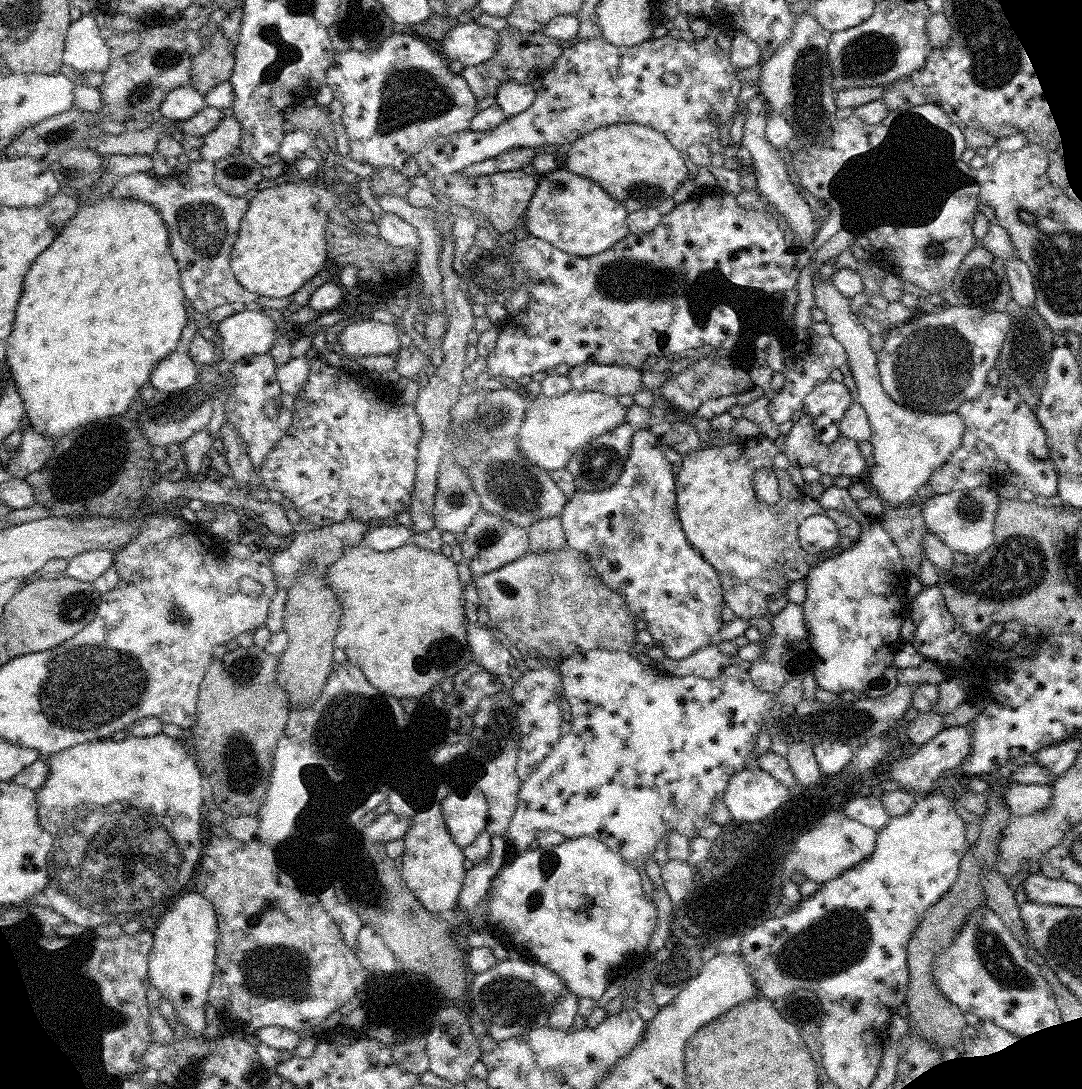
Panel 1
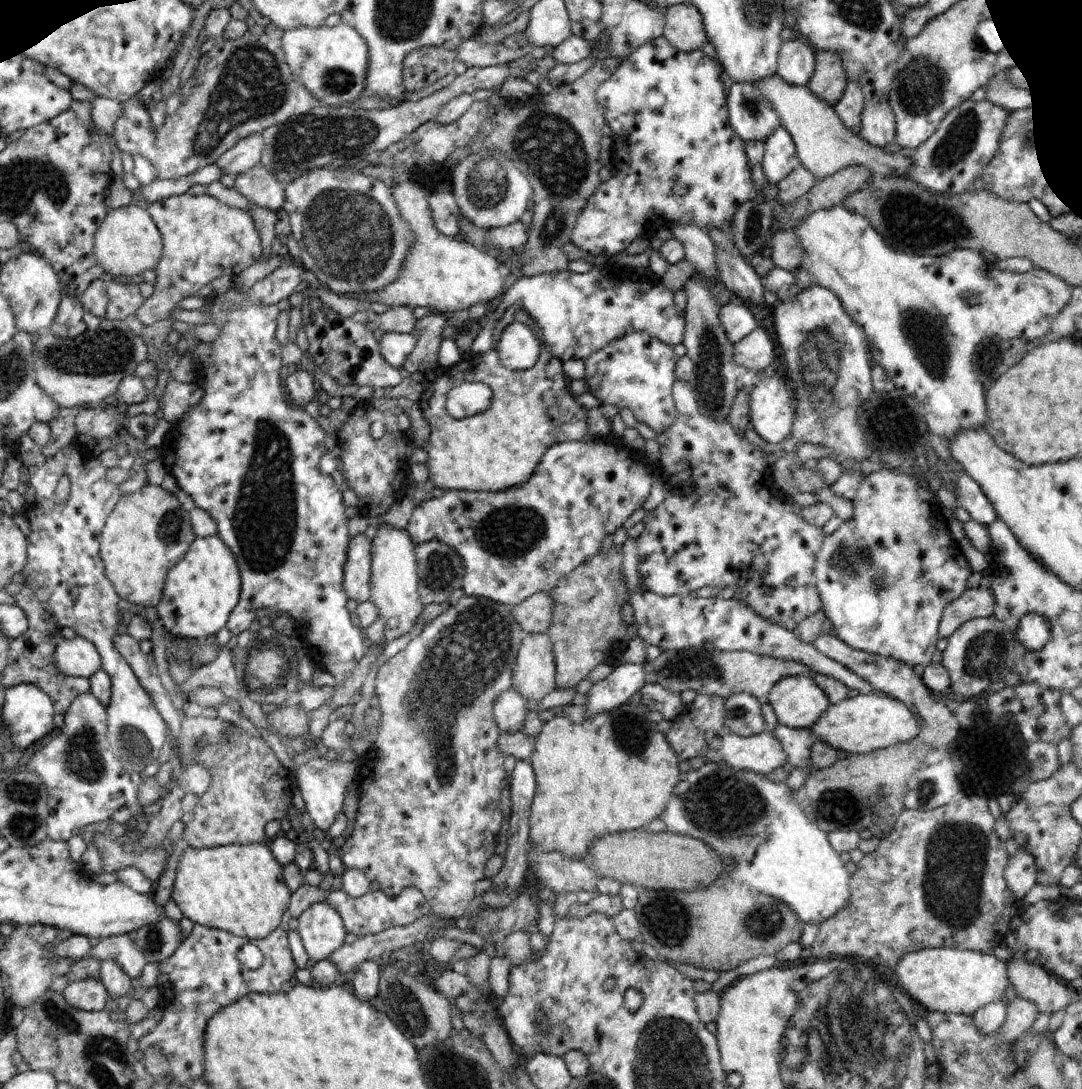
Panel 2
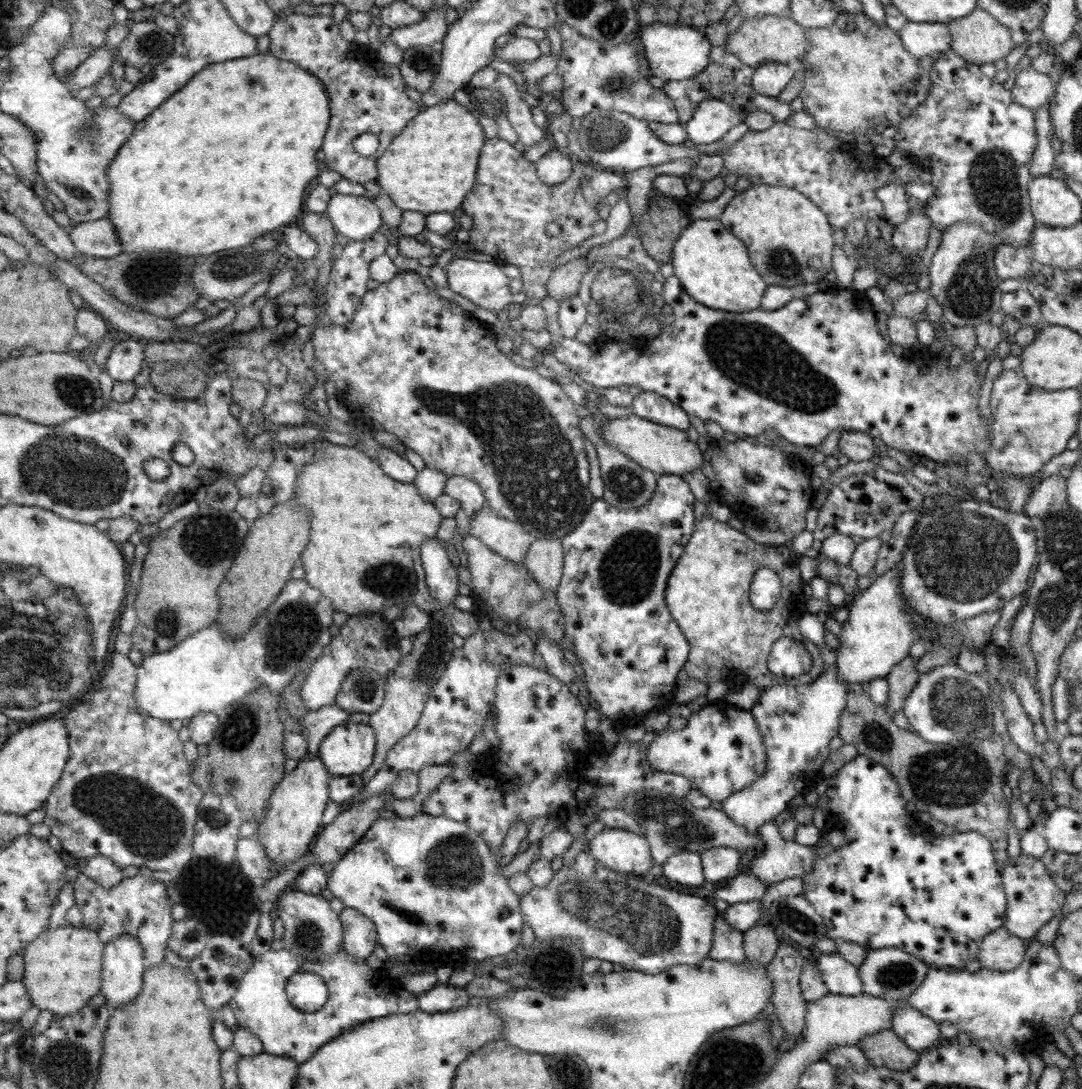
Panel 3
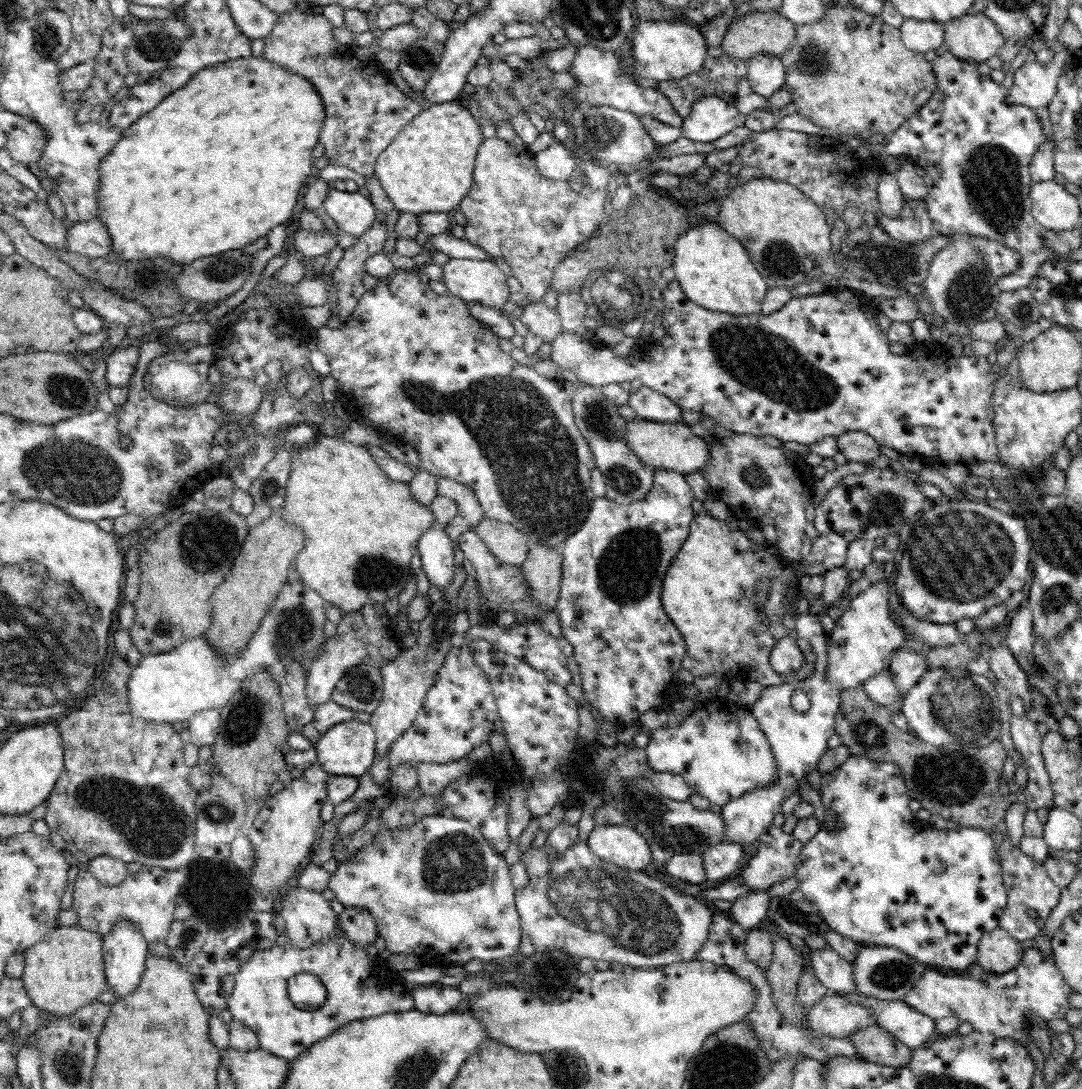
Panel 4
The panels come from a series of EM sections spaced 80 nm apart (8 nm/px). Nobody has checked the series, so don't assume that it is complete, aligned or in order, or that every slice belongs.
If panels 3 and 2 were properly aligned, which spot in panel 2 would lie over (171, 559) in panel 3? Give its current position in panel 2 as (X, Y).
(707, 946)

